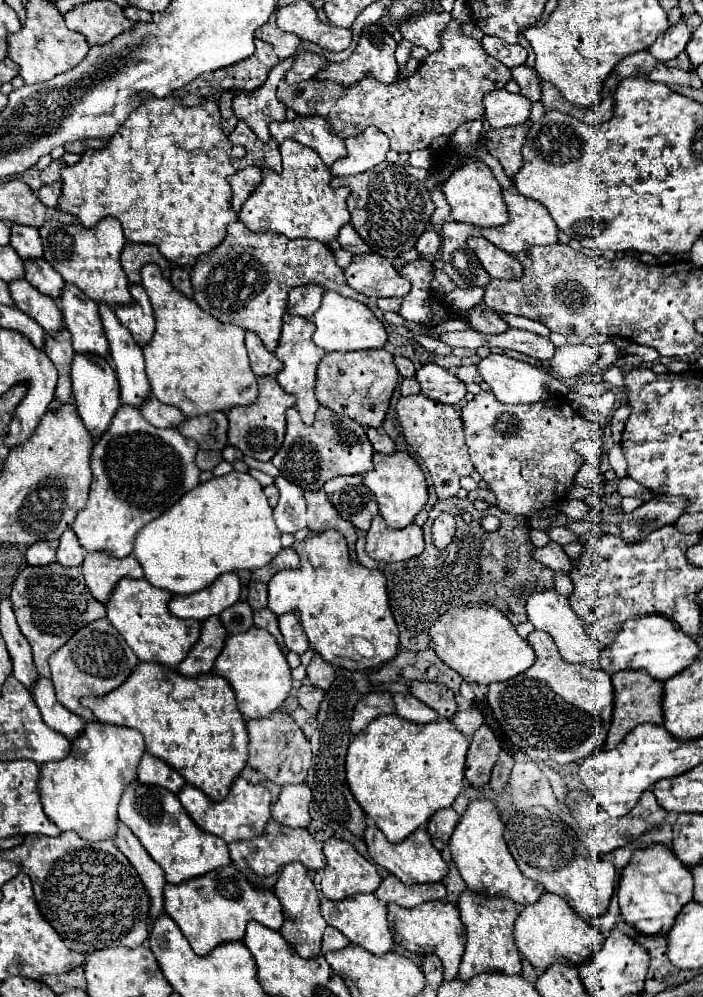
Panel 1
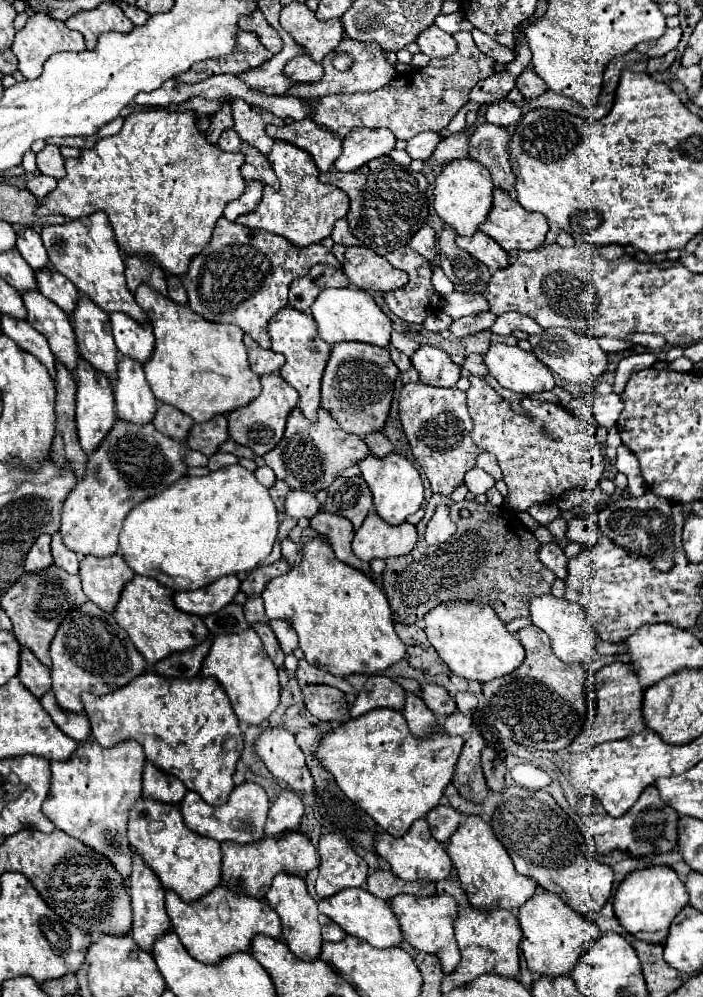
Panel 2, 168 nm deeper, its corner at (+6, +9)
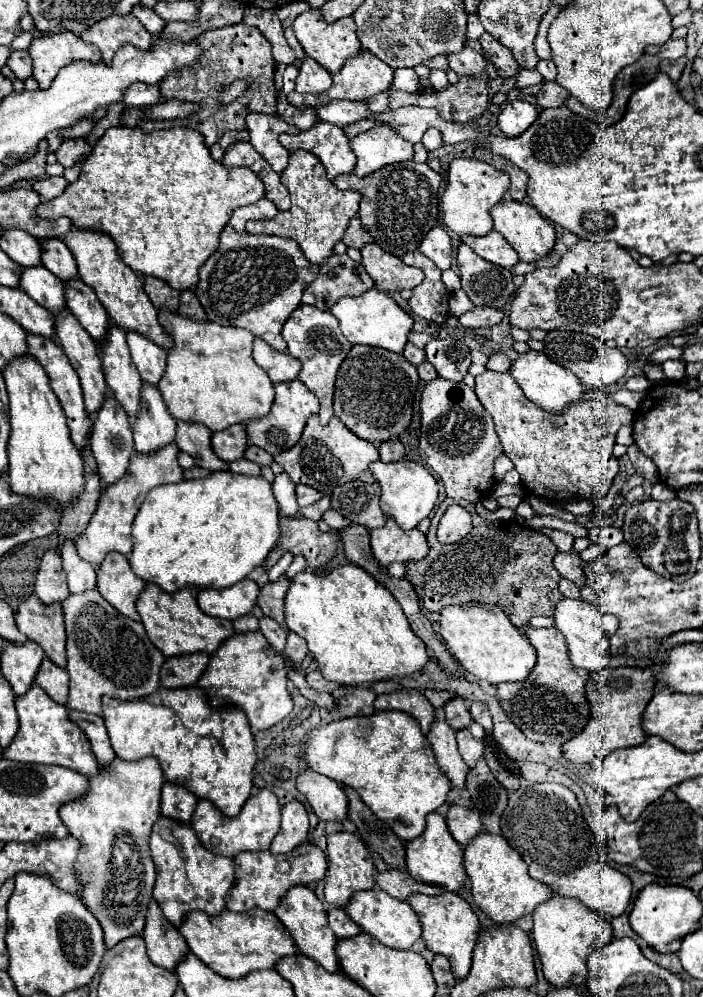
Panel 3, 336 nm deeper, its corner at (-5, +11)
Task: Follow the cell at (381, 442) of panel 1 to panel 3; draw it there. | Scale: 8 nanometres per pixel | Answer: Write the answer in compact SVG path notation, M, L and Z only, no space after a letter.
M398 440L382 442L378 448L380 448L380 460L382 462L396 462L396 460L404 458L404 446Z

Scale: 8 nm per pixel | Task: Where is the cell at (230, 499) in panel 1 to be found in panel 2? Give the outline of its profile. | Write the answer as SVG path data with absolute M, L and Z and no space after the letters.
M225 466L207 476L183 476L161 494L135 506L119 534L119 554L127 560L135 574L155 578L159 584L179 592L203 588L225 574L251 572L263 562L277 540L279 512L269 496L269 490L257 482L253 472L243 466Z

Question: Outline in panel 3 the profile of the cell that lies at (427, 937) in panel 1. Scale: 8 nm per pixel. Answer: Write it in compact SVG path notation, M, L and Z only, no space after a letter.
M448 890L438 896L412 894L408 898L408 904L414 908L414 912L418 914L418 918L422 922L422 938L426 942L426 948L432 950L434 954L444 954L450 960L452 972L458 980L466 978L470 972L472 950L476 946L478 932L480 932L478 916L472 912L470 904L464 898L460 898L458 894L448 892Z

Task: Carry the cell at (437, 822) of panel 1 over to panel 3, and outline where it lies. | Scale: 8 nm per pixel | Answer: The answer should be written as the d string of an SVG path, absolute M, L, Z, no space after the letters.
M450 806L448 814L446 814L446 822L448 822L450 834L462 846L466 846L474 836L478 836L484 830L480 814L470 808L464 808L464 806Z

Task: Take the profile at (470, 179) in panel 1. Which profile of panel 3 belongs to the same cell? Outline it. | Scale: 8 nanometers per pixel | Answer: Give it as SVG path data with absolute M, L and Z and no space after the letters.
M458 158L450 162L448 168L448 184L442 194L442 222L446 228L456 232L458 236L472 234L472 236L484 236L492 230L492 218L490 208L502 200L502 196L508 190L508 174L502 170L496 170L494 166L486 162L478 162L474 158Z

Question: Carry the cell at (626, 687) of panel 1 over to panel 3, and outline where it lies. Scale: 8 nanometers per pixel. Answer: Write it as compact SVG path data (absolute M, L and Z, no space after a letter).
M604 668L590 674L586 682L586 700L590 704L590 722L572 740L562 744L562 756L574 764L590 764L620 748L640 746L646 740L642 730L642 712L654 696L656 680L652 668Z

